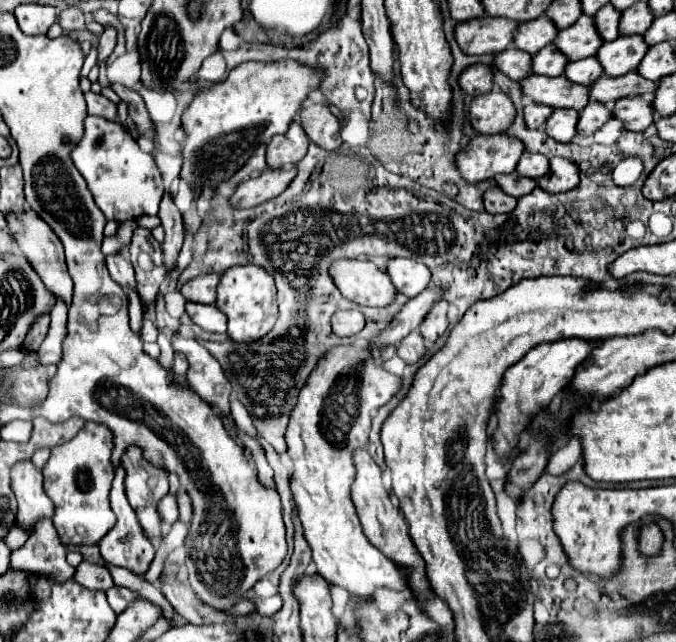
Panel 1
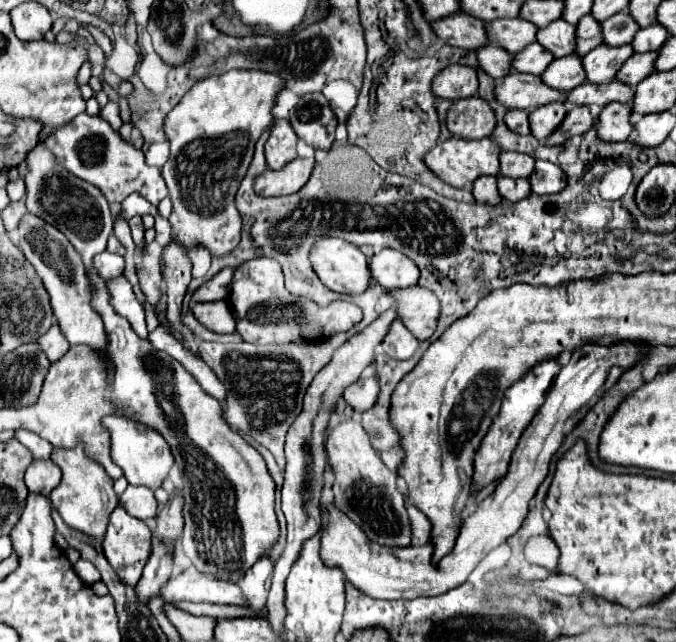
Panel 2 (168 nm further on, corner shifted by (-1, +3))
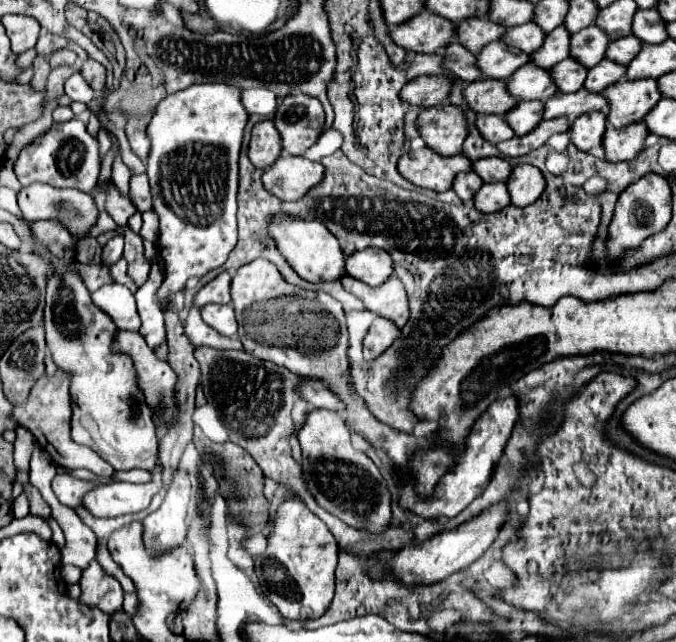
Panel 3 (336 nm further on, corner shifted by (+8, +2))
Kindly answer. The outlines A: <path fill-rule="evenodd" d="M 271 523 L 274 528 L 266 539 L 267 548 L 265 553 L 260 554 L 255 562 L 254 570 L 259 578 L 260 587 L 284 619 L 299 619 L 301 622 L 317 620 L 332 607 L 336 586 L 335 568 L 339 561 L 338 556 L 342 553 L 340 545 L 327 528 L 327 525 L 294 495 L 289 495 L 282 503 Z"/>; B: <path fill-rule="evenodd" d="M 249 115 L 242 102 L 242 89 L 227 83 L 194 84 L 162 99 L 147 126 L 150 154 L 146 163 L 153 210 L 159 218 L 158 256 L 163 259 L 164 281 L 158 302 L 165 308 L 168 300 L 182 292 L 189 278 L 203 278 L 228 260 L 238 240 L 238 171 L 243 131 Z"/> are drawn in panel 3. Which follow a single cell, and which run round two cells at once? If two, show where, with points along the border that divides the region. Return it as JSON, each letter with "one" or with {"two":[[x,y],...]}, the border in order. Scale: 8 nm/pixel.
{"A":"one","B":"one"}

